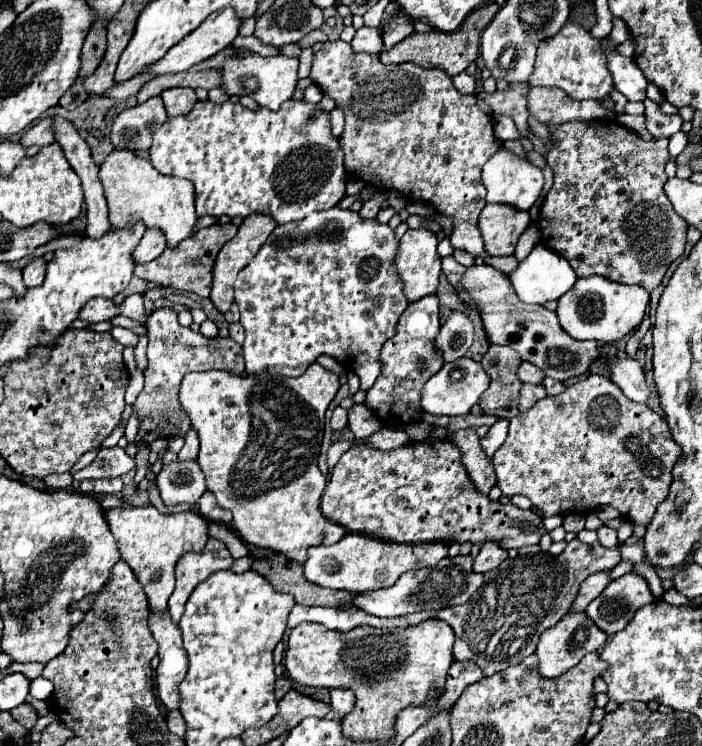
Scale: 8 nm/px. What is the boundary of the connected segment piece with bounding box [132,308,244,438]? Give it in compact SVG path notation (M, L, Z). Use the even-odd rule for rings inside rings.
M156 308L148 316L148 366L144 370L144 390L132 404L132 414L138 418L138 436L144 438L146 434L154 434L158 438L186 438L190 430L190 420L182 414L178 404L178 388L188 372L202 372L202 370L226 370L230 374L240 376L244 372L242 364L242 348L232 338L206 338L200 332L192 332L178 324L176 312L170 308Z

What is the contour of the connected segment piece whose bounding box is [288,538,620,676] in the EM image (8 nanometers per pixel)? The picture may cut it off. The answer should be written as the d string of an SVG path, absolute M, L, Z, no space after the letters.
M576 538L566 544L560 556L550 554L534 554L534 556L518 556L514 560L504 560L500 568L494 568L484 574L484 584L466 604L442 608L438 612L416 612L398 618L378 618L366 614L364 610L350 608L320 608L320 606L302 606L296 604L288 614L288 628L294 628L300 622L318 622L330 630L348 632L356 626L368 624L374 628L398 628L398 626L414 626L426 618L440 618L448 622L456 634L456 660L472 660L482 666L486 676L500 672L508 666L520 664L526 656L530 656L538 644L540 634L554 626L570 608L570 600L574 600L580 582L594 574L612 570L620 562L620 552L606 550L598 542L582 544Z

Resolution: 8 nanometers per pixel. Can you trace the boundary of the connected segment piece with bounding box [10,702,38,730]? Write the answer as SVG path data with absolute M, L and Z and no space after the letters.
M22 704L22 708L14 708L12 712L12 718L16 720L16 722L20 722L26 730L28 728L34 728L36 726L36 722L38 722L38 716L36 716L36 712L34 712L34 708L30 706L30 704Z

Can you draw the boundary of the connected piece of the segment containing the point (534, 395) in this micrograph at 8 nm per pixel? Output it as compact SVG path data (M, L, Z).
M522 384L522 390L520 390L520 412L524 412L526 408L530 408L536 400L544 398L546 396L546 390L542 384Z

